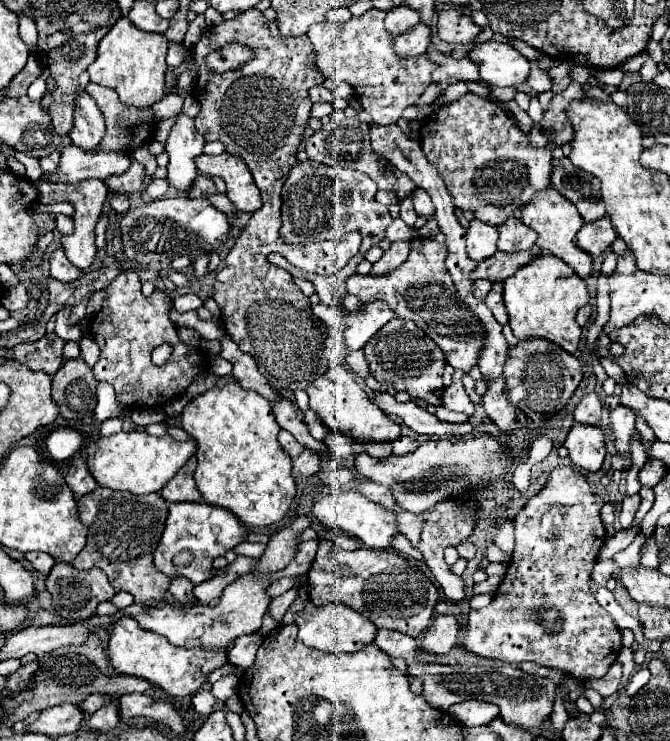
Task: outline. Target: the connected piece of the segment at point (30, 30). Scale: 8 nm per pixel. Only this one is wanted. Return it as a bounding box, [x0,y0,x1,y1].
[17,11,37,51]

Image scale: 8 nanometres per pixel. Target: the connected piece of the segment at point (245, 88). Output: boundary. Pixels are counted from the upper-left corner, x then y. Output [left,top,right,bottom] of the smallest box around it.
[191,9,361,391]

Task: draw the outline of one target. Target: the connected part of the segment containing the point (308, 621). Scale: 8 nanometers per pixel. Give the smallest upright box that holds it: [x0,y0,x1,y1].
[295,603,377,653]

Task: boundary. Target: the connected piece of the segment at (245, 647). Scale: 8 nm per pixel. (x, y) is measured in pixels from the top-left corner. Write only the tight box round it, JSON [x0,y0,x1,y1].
[229,633,263,669]

